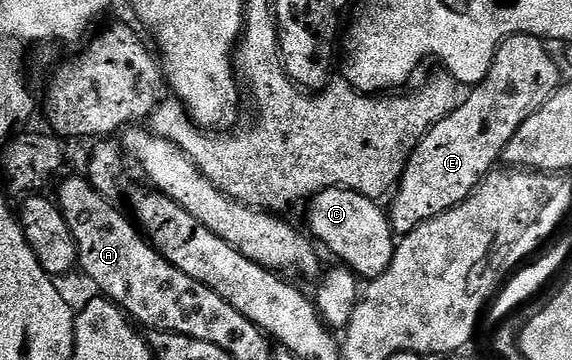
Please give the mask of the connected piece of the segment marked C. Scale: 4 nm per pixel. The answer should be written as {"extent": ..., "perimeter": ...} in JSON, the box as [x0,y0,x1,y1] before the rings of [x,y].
{"extent":[308,187,395,280],"perimeter":[[[328,187],[308,200],[310,236],[362,280],[377,279],[393,260],[395,236],[386,208],[346,187]]]}

